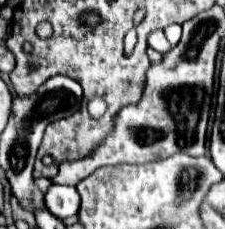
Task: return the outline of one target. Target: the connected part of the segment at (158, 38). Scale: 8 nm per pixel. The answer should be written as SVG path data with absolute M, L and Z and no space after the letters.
M155 30L155 32L151 32L147 42L149 42L149 46L151 46L153 50L157 50L157 52L161 52L161 54L163 54L163 52L167 52L167 50L171 48L171 44L167 42L167 38L165 38L165 34L163 34L161 30Z

